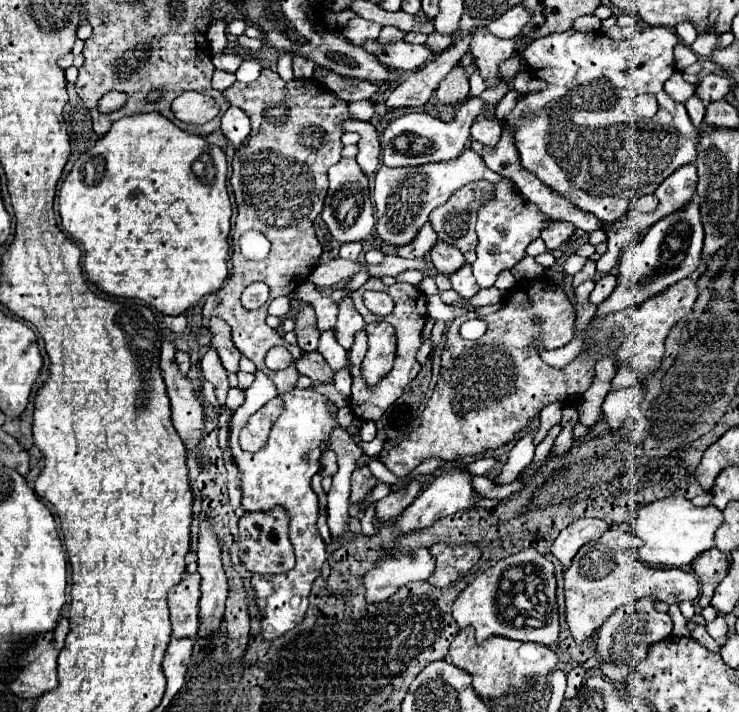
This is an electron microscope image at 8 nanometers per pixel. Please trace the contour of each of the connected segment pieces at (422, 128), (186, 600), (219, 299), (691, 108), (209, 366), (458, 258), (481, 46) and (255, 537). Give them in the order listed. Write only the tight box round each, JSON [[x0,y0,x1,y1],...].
[[382,97,484,167],[168,575,200,639],[204,69,348,393],[684,95,706,127],[200,349,230,407],[430,241,466,275],[470,27,518,85],[240,507,296,573]]

